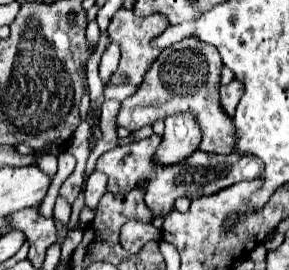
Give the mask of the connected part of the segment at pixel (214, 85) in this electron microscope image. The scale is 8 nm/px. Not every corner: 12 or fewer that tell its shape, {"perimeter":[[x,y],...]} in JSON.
{"perimeter":[[193,36],[161,50],[115,124],[189,112],[199,150],[233,152],[221,54]]}

